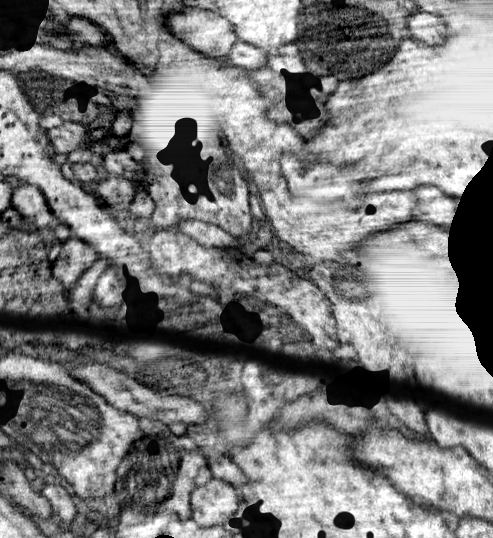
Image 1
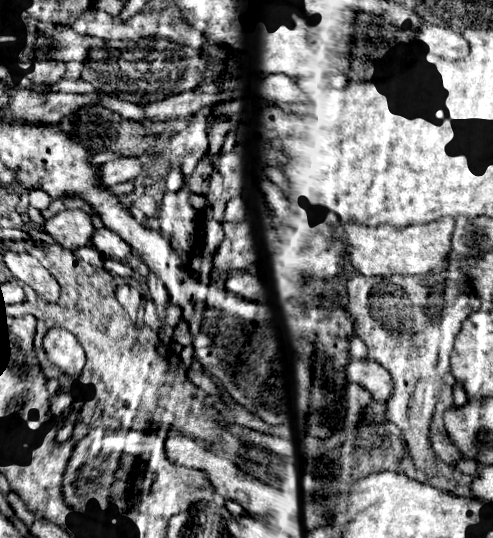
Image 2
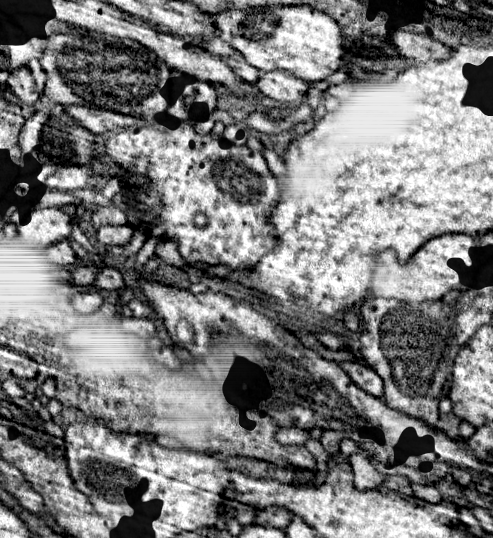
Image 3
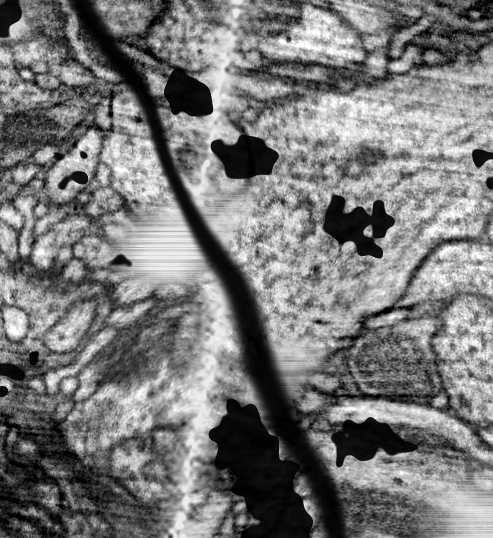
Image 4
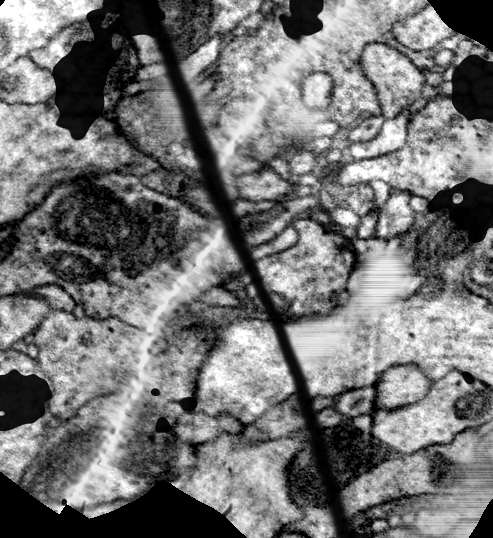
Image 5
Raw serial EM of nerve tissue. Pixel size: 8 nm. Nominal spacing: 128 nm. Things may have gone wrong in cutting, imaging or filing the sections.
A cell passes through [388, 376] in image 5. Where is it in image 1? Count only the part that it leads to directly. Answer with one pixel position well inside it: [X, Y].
[208, 33]

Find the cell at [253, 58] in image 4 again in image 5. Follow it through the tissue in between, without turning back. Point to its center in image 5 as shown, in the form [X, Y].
[328, 418]

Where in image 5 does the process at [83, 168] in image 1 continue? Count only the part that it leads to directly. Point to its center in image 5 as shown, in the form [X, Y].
[361, 202]

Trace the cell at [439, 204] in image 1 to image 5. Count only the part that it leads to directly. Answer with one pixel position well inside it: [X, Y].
[192, 428]

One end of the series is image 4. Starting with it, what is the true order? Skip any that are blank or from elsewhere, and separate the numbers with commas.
4, 3, 2, 1, 5

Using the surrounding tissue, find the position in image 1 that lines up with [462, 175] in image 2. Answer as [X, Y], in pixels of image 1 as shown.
[436, 149]

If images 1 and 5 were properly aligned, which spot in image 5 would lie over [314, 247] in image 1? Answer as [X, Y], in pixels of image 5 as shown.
[196, 339]

